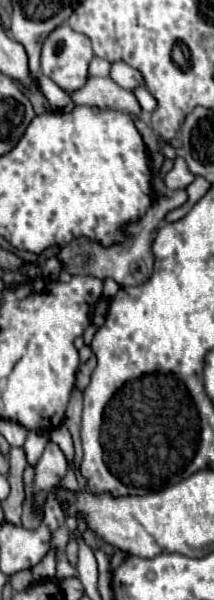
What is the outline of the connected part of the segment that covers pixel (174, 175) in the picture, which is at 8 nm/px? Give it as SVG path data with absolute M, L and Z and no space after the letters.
M176 155L174 159L174 167L166 173L164 177L164 183L170 191L176 191L176 189L186 189L190 183L194 181L194 175L186 169L186 161L182 161L180 155Z

